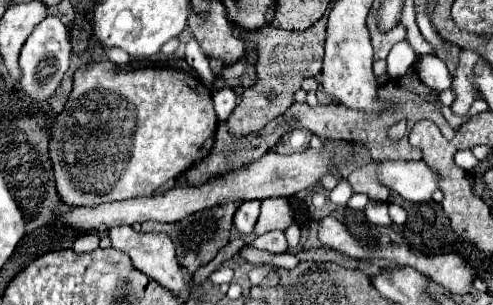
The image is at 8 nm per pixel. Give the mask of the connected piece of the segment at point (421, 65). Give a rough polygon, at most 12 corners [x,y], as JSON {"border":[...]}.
{"border":[[420,55],[414,65],[422,83],[434,91],[452,87],[452,73],[442,57]]}

